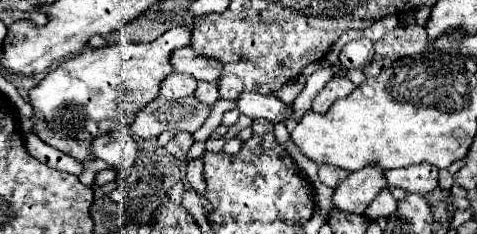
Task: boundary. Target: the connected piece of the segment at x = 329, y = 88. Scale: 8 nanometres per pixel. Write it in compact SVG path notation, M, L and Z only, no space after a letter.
M333 77L323 89L321 93L313 99L313 111L319 111L319 113L327 113L327 109L337 101L337 99L343 99L347 95L351 95L355 89L355 85L345 79L345 77Z

